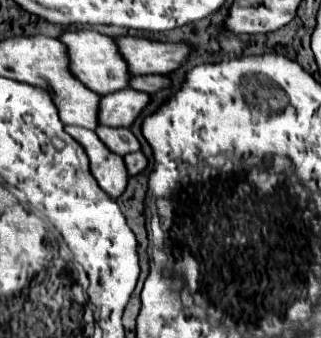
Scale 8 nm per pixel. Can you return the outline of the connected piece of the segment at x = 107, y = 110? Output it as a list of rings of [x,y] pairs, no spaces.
[[[123,89],[109,93],[101,99],[99,123],[113,127],[129,127],[151,103],[151,95],[135,89]]]

